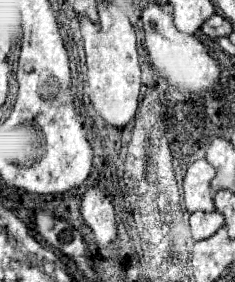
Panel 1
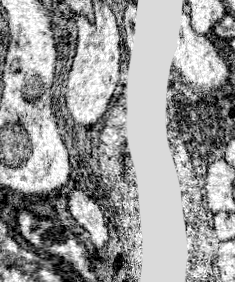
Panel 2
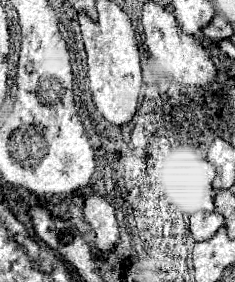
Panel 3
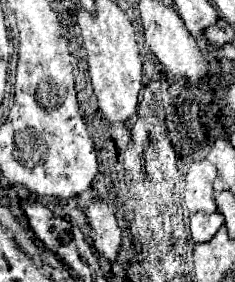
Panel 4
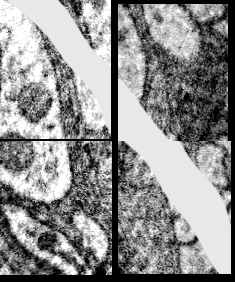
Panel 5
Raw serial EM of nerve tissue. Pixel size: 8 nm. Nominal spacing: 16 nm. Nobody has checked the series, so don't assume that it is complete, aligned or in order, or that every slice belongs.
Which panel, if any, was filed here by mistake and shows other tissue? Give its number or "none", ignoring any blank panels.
none

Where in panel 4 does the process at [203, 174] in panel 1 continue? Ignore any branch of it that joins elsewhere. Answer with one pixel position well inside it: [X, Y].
[200, 197]

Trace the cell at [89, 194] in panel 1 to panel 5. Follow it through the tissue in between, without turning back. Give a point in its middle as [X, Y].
[95, 238]

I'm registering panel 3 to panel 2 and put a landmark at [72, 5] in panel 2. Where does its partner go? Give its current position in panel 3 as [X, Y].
[75, 5]

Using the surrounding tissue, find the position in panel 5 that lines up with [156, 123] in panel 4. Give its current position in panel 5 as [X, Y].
[162, 115]

